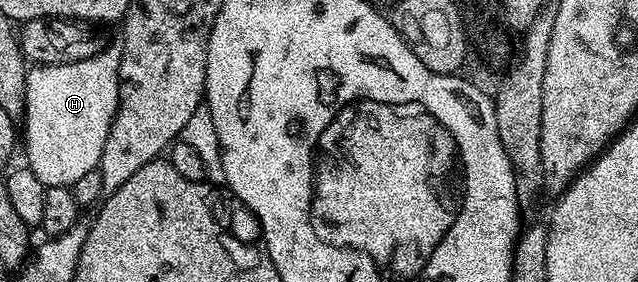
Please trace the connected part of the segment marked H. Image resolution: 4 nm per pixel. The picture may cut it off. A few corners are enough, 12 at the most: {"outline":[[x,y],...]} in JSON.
{"outline":[[122,48],[27,71],[23,155],[45,187],[98,170]]}

